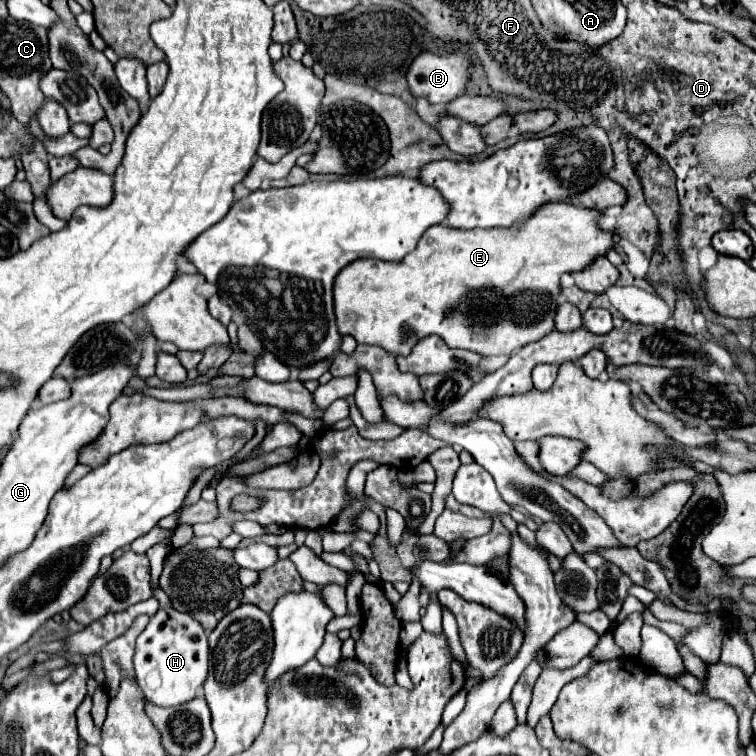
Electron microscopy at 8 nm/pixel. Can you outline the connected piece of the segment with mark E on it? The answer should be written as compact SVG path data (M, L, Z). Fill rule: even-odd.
M553 202L543 206L539 212L535 212L527 222L513 226L513 228L471 228L471 232L459 232L459 228L447 228L443 224L435 224L425 230L425 234L419 238L417 248L407 254L401 262L383 262L383 260L355 260L355 264L347 264L343 272L335 278L333 288L333 300L335 300L335 316L337 316L337 328L339 334L351 334L359 344L377 344L385 348L387 352L399 356L409 354L413 344L429 334L439 334L449 348L465 348L471 352L477 352L481 356L509 356L515 350L523 348L525 344L537 342L543 336L547 336L551 330L555 330L555 312L557 312L557 300L559 298L559 278L565 272L581 270L591 264L591 260L597 260L599 256L605 256L607 250L613 250L615 246L615 234L609 230L599 228L599 210L589 208L575 208L571 202Z

